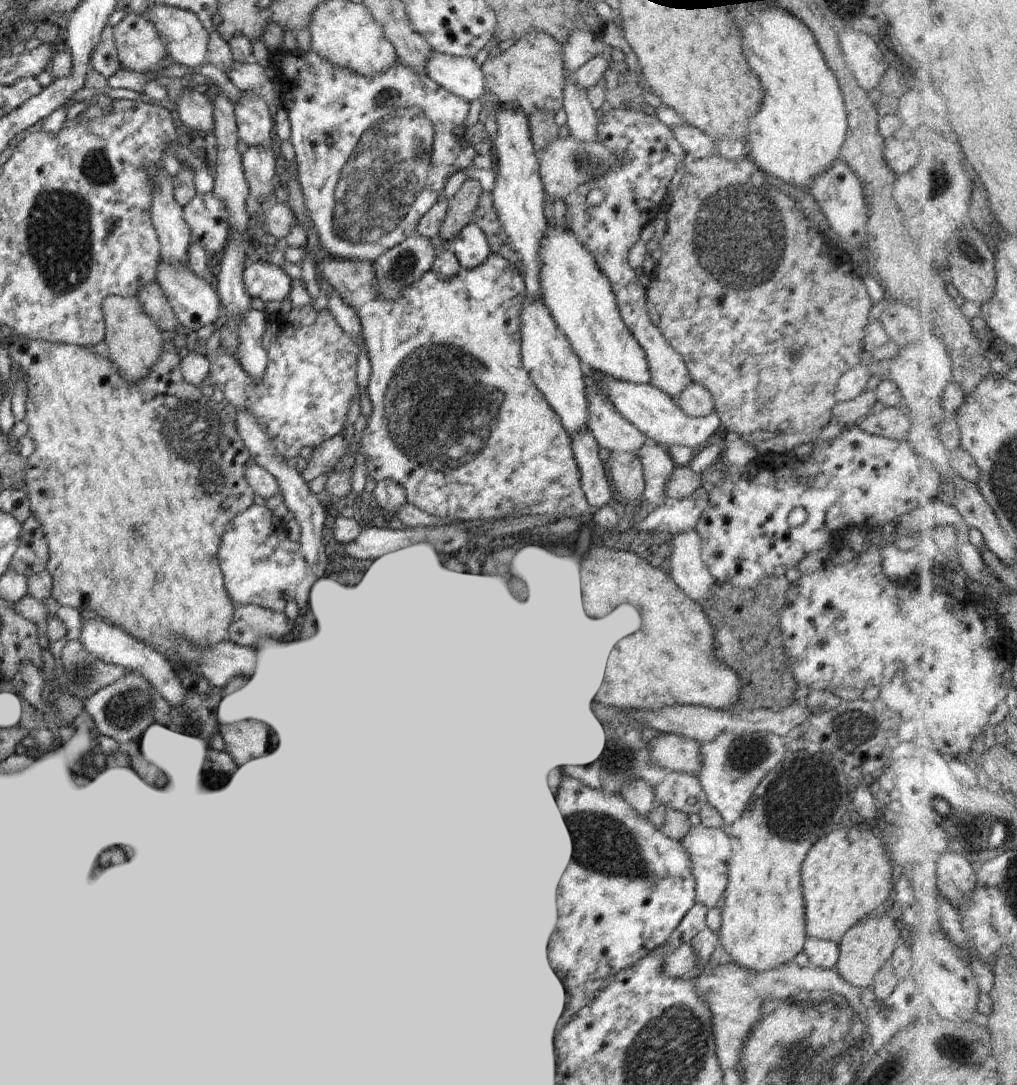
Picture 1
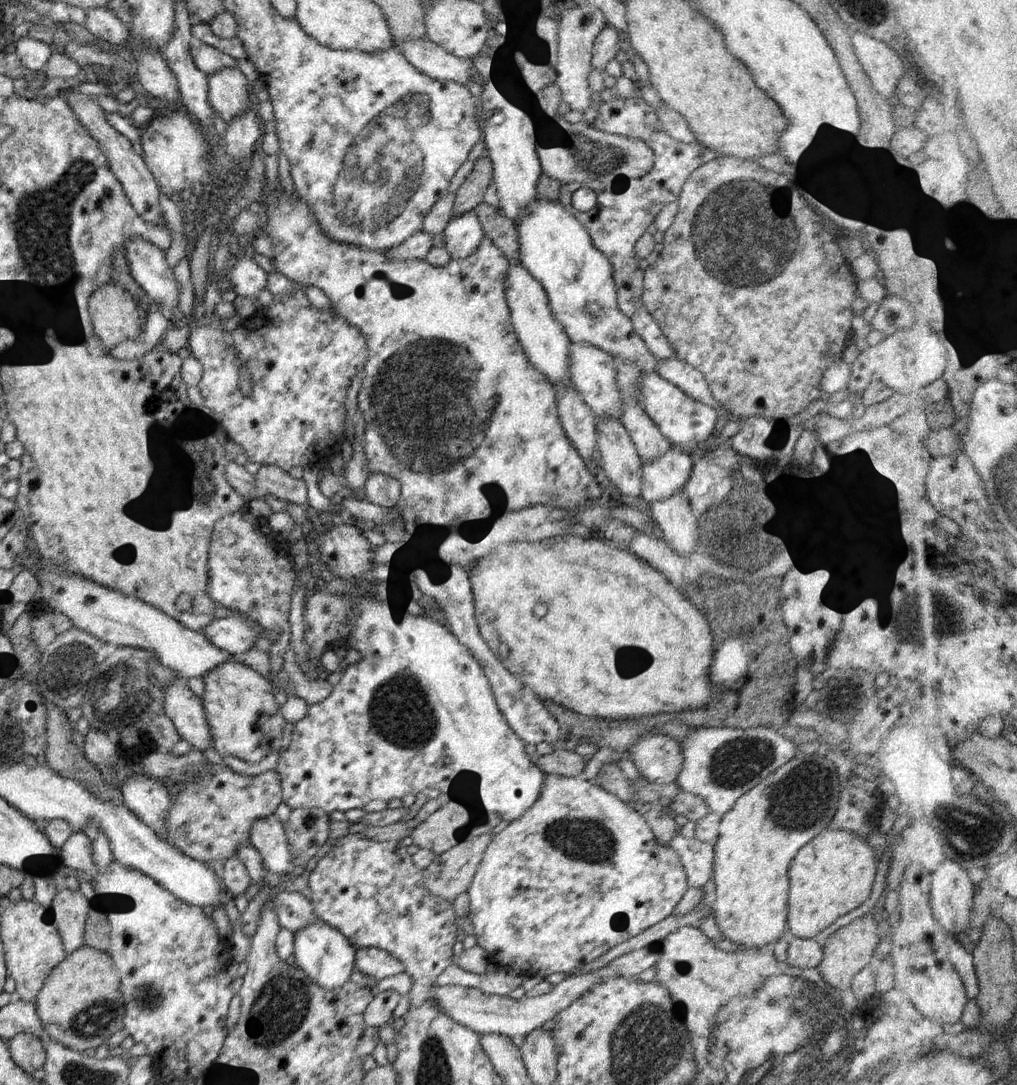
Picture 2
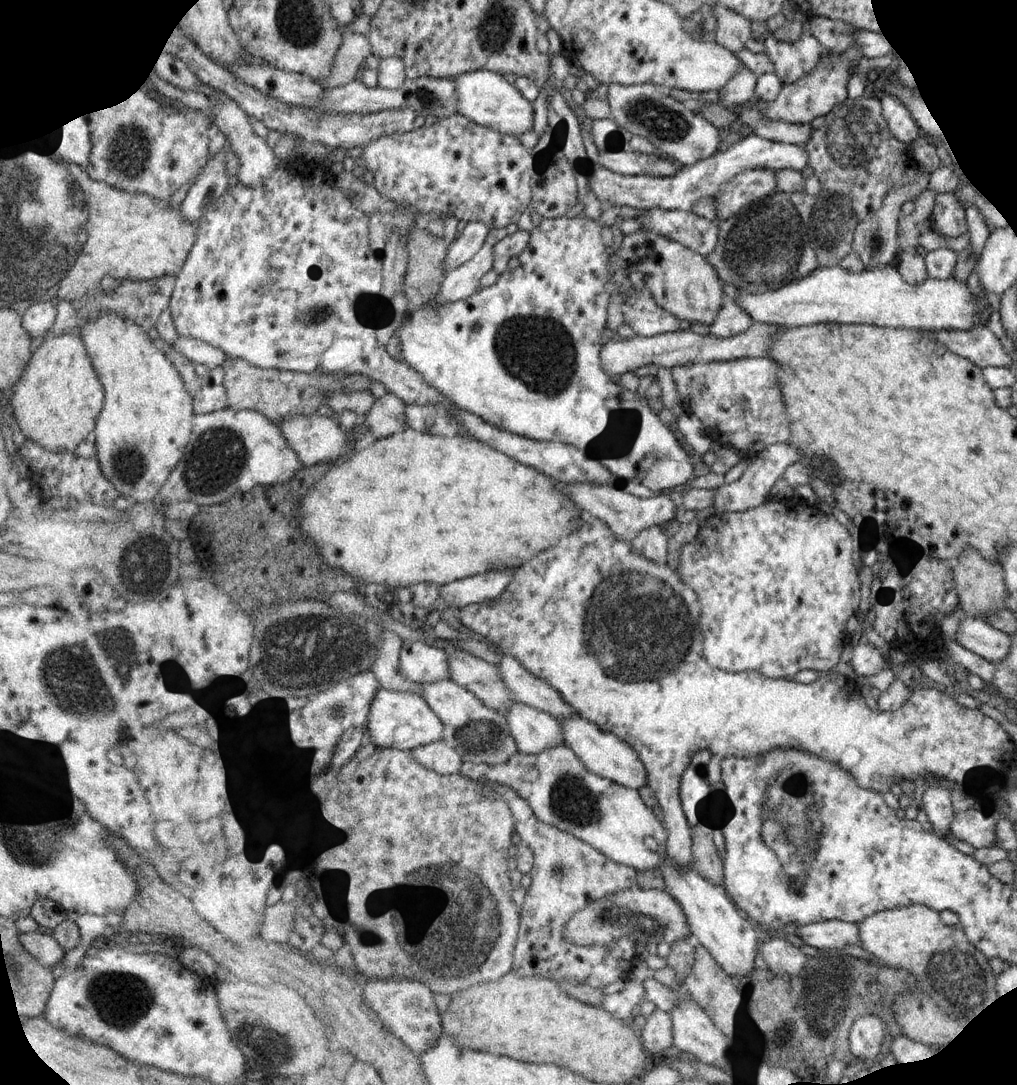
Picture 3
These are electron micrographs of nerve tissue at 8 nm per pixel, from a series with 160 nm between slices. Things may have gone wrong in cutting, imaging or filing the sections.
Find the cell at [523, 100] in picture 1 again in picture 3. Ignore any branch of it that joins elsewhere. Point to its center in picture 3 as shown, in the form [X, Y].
[710, 988]

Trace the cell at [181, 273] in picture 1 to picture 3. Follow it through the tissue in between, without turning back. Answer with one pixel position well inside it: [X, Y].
[974, 634]

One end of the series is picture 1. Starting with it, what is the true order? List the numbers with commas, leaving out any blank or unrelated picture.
1, 2, 3

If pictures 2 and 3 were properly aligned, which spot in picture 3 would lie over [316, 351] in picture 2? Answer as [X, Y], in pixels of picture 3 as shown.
[759, 629]

